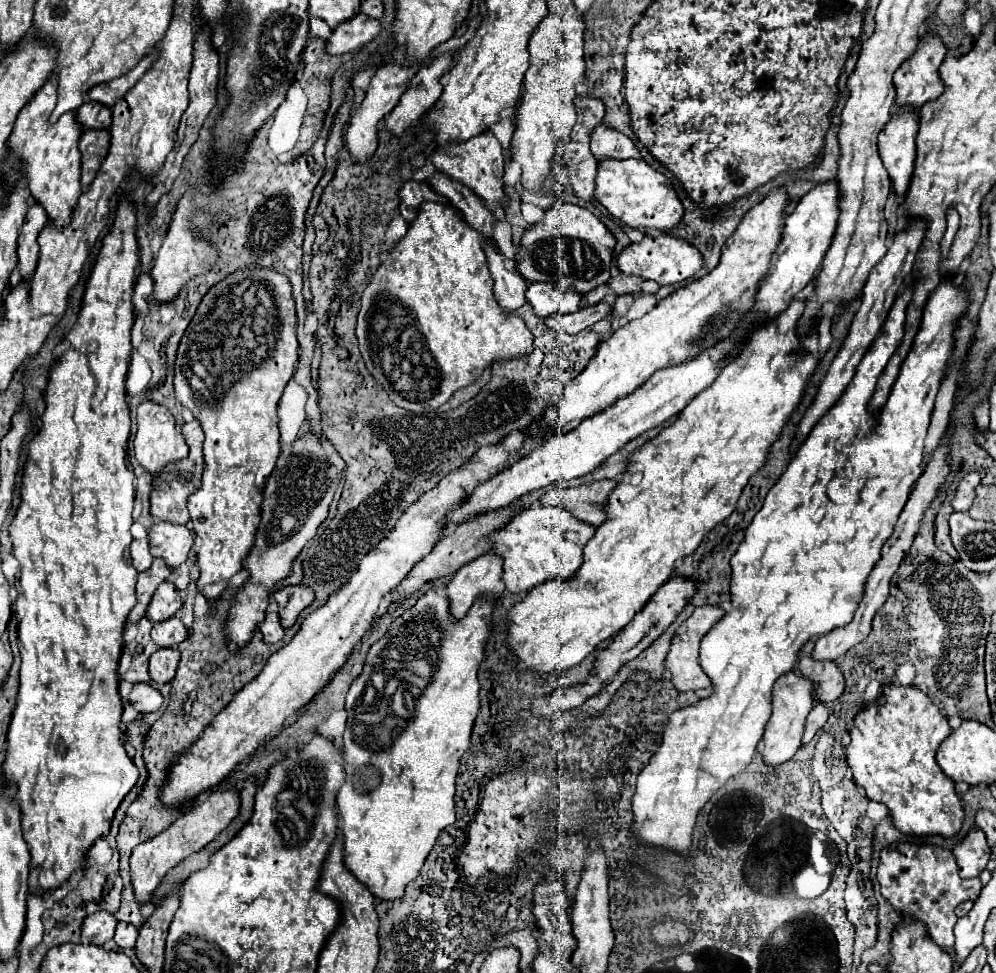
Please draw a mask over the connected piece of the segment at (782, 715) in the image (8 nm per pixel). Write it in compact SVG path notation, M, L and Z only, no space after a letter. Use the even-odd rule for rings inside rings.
M790 671L776 681L774 691L772 691L772 715L770 715L770 721L766 723L766 733L762 739L762 743L764 743L762 759L770 769L778 769L782 763L790 761L794 757L794 753L800 749L804 723L814 705L812 693L814 693L814 683L804 675L798 677Z

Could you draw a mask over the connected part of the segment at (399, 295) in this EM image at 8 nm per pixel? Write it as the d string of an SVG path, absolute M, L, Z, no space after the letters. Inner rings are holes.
M424 203L408 233L392 247L370 283L362 291L356 337L366 369L388 391L390 399L410 411L438 409L460 387L474 383L498 359L512 359L532 351L532 333L520 317L506 313L494 299L482 235L476 233L450 203Z

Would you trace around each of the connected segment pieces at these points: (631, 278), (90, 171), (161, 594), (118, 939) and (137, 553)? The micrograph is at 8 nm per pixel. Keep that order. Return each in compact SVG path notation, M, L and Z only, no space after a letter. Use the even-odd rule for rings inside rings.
M620 273L620 275L612 277L606 285L610 287L610 291L612 291L614 295L638 293L638 291L642 291L642 287L640 287L640 285L642 285L642 277L636 277L636 275L624 275L624 273Z
M84 131L80 135L80 153L82 153L82 185L88 187L100 169L104 155L108 153L110 135L108 131Z
M164 581L156 593L152 595L152 603L148 605L146 609L146 619L152 621L152 623L158 623L158 621L164 621L164 619L170 619L174 617L174 613L182 607L182 597L180 597L180 591Z
M118 923L116 927L116 933L114 933L114 943L118 947L134 947L136 943L136 937L138 937L138 929L128 925L128 923Z
M142 539L142 541L132 541L130 545L130 557L132 557L132 565L136 571L144 571L152 565L152 555L150 555L150 549L148 549L148 539Z

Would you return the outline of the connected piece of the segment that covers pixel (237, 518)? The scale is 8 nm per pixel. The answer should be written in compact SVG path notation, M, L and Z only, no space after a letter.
M244 267L236 269L216 283L200 301L188 329L184 331L174 365L176 399L188 407L204 429L204 477L200 491L188 497L188 511L196 535L202 539L198 549L200 579L198 591L206 599L216 599L230 583L232 575L242 569L242 559L254 543L254 533L260 523L262 489L280 453L280 431L276 405L286 383L292 379L292 369L298 359L296 341L296 309L290 281L274 269Z

